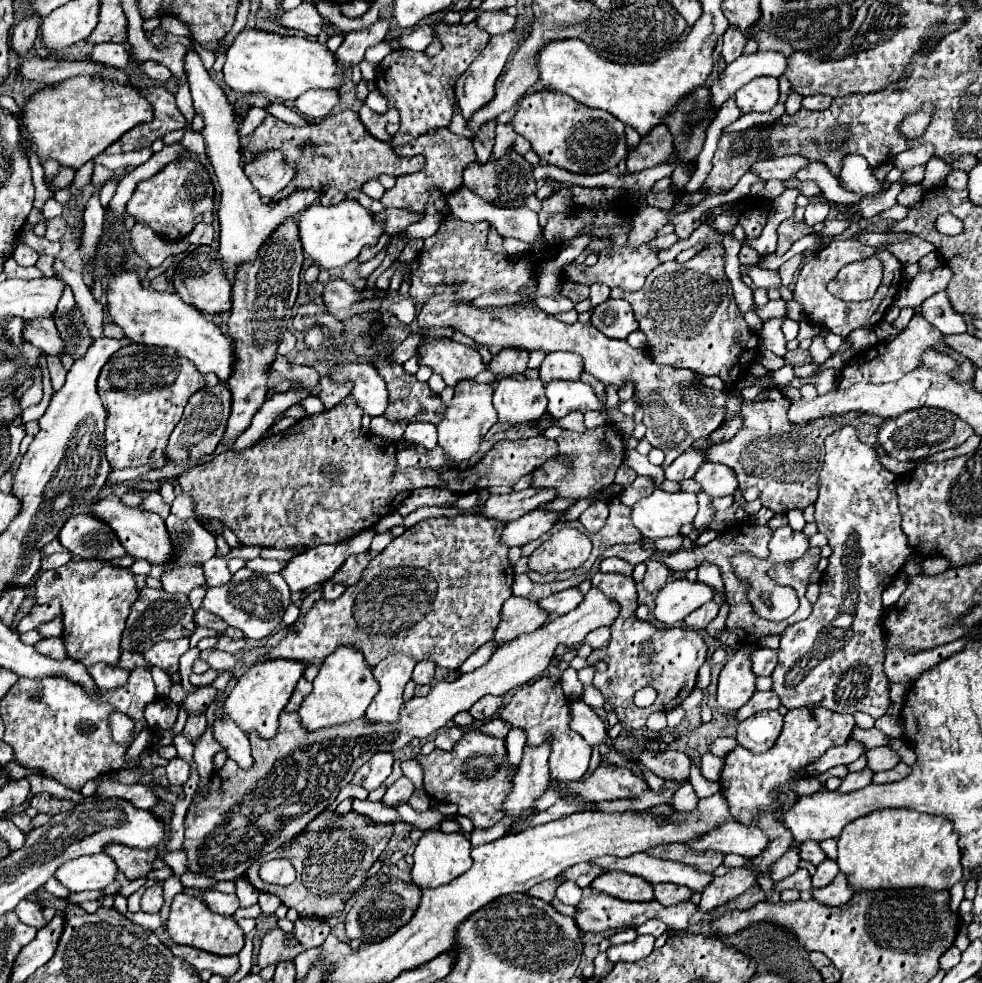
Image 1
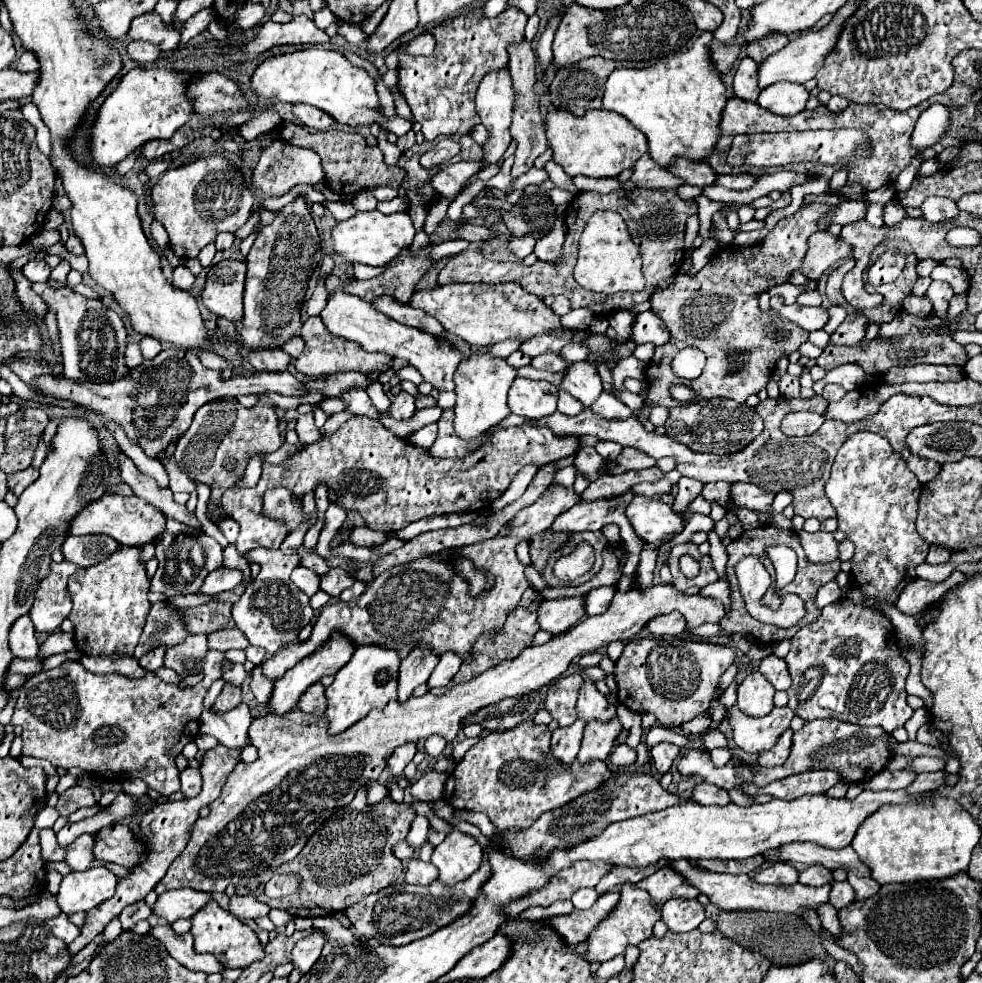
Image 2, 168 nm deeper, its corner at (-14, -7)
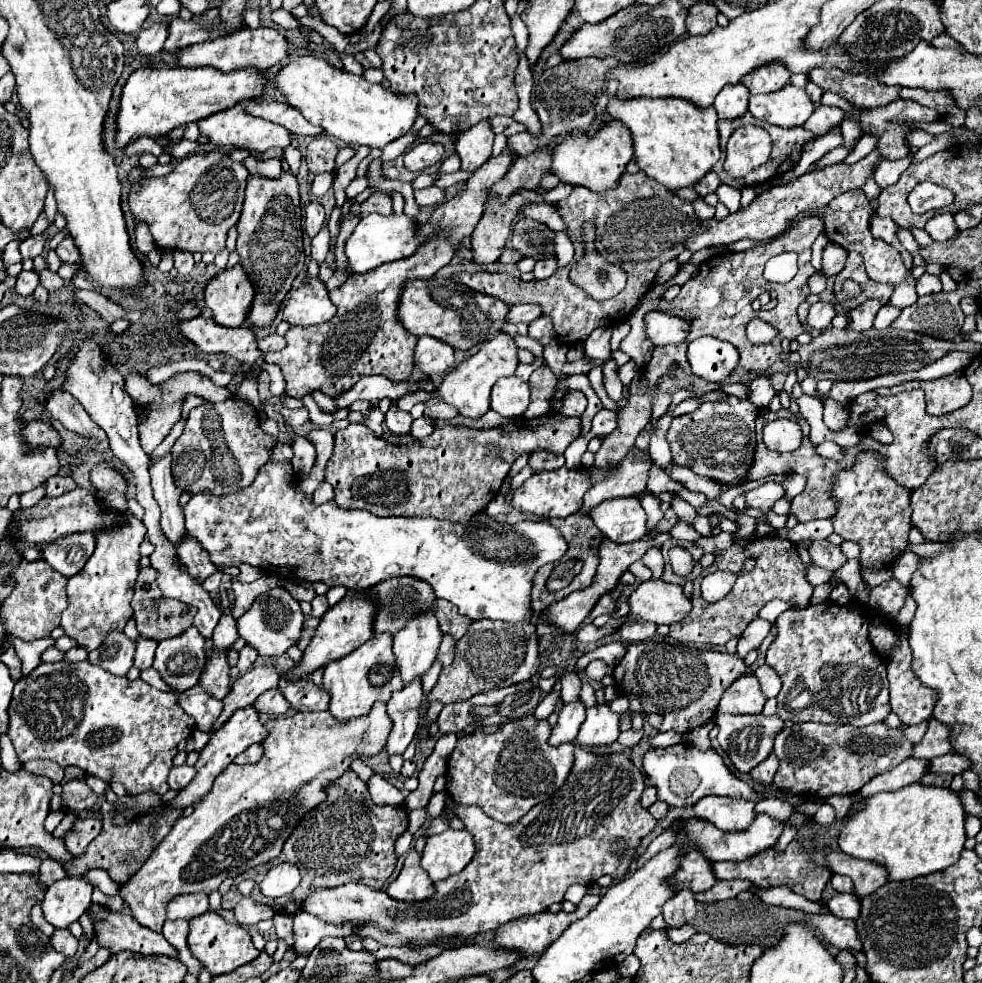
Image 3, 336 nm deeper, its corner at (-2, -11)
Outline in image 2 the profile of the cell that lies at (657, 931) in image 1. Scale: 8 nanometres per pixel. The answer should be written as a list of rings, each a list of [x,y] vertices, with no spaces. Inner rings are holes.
[[[670,899],[662,907],[662,921],[670,933],[688,933],[704,921],[704,907],[696,899]]]

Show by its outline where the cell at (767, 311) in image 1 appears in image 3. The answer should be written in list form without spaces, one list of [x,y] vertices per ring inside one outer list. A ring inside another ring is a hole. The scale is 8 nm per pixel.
[[[818,301],[810,307],[810,315],[808,315],[808,325],[814,329],[826,329],[830,327],[832,319],[836,315],[836,307],[828,301]]]

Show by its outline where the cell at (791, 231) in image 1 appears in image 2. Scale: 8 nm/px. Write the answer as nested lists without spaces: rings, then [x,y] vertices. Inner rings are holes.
[[[818,231],[808,241],[806,257],[802,259],[800,273],[808,279],[820,279],[820,275],[836,265],[838,261],[846,259],[850,253],[850,245],[840,237],[830,235],[828,231]]]

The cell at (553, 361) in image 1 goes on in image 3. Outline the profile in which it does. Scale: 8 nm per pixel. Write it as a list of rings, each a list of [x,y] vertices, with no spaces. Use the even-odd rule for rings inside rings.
[[[570,391],[562,399],[562,413],[568,417],[580,417],[586,409],[586,395],[580,391]]]

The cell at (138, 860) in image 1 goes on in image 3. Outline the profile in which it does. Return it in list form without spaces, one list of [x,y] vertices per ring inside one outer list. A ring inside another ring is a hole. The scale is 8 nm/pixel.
[[[88,817],[88,819],[76,819],[72,829],[64,835],[64,845],[72,855],[82,855],[84,849],[88,847],[90,841],[94,841],[98,837],[102,829],[100,819]]]

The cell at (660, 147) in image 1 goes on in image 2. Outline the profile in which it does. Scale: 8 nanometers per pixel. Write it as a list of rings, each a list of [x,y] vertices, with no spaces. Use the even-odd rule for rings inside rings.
[[[678,157],[678,161],[674,161],[674,165],[670,165],[668,171],[684,179],[684,183],[690,183],[696,187],[712,185],[716,179],[716,173],[704,161],[686,161],[684,157]]]

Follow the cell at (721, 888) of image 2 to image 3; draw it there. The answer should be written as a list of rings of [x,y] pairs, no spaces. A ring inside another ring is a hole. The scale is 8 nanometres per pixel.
[[[826,913],[826,915],[806,915],[806,917],[818,929],[823,940],[830,945],[834,945],[838,949],[862,951],[854,920],[834,917],[830,913]]]

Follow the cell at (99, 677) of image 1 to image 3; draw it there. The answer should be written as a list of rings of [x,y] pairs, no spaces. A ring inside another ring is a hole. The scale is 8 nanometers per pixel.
[[[110,631],[104,643],[98,649],[90,651],[88,661],[108,669],[114,675],[126,675],[134,661],[134,649],[136,641],[126,639],[122,631]]]

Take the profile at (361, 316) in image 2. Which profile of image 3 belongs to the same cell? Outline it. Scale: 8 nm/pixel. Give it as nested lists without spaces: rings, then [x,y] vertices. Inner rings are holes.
[[[311,259],[308,263],[310,281],[298,287],[284,305],[284,321],[288,321],[290,325],[318,325],[336,315],[336,307],[330,303],[328,291],[318,279],[318,273],[319,265]]]

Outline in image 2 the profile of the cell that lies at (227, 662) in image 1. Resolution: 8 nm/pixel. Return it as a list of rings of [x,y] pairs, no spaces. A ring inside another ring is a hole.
[[[254,667],[250,671],[250,691],[254,693],[254,697],[260,705],[264,705],[268,701],[270,691],[272,691],[272,681],[262,677],[262,667]]]

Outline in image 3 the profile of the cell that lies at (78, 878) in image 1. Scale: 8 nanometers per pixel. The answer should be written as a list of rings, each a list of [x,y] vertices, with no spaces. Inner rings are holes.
[[[64,877],[52,883],[42,901],[46,921],[56,929],[66,929],[70,923],[78,921],[92,903],[92,889],[94,887],[86,879],[76,877]]]

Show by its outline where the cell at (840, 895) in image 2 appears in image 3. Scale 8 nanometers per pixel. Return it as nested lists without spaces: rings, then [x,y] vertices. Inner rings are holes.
[[[838,893],[838,895],[832,897],[828,907],[832,909],[832,913],[836,917],[856,919],[858,913],[860,913],[860,899],[856,895],[850,895],[850,893]]]

